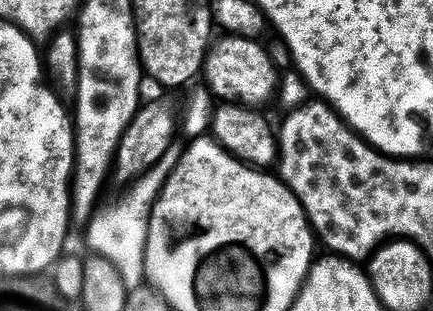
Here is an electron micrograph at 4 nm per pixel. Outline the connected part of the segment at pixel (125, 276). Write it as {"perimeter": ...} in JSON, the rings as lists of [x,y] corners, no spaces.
{"perimeter":[[[173,156],[163,157],[157,167],[149,169],[145,176],[137,179],[129,190],[131,193],[119,205],[106,210],[99,217],[97,214],[88,226],[93,252],[116,267],[127,290],[138,289],[146,281],[146,244],[150,230],[150,212],[154,210],[154,203],[170,177],[174,163]]]}

